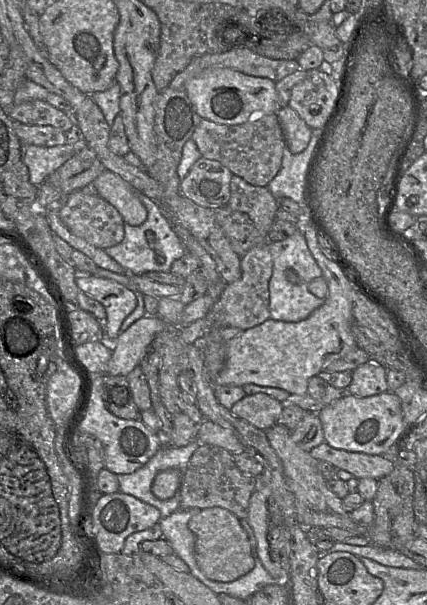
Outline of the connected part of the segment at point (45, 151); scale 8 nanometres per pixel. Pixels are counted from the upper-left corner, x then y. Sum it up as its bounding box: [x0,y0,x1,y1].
[21,127,87,186]

